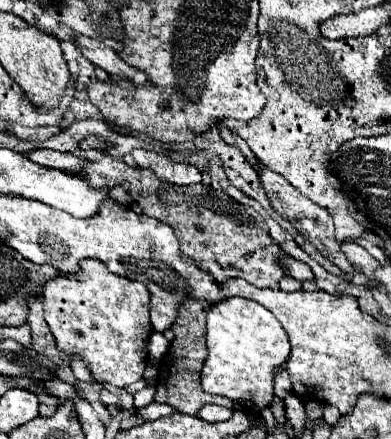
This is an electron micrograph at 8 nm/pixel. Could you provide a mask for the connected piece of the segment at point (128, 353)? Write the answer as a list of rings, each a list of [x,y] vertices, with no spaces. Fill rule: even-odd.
[[[82,260],[78,274],[62,274],[44,284],[44,318],[64,350],[64,358],[80,356],[88,362],[98,382],[110,382],[124,388],[142,380],[148,364],[146,338],[150,326],[150,292],[144,284],[116,276],[100,260]]]

